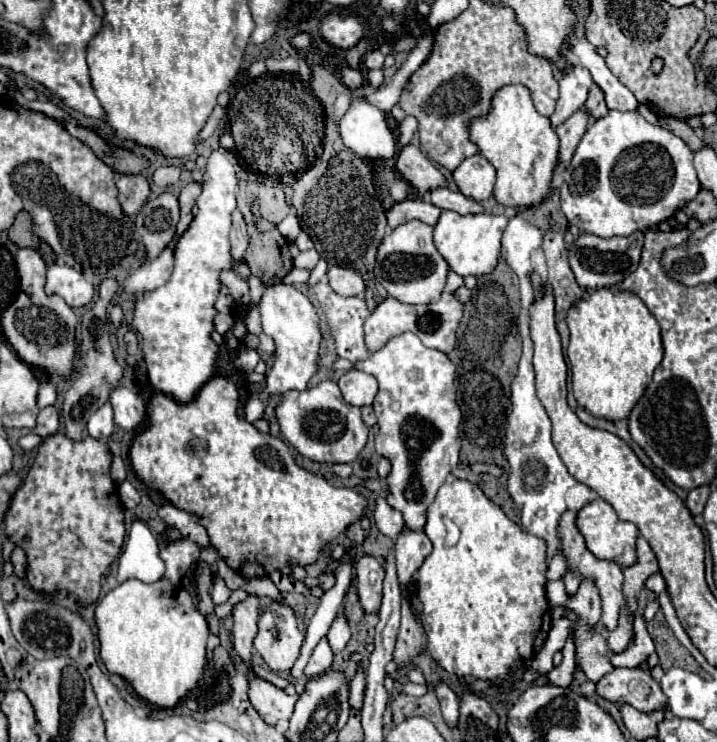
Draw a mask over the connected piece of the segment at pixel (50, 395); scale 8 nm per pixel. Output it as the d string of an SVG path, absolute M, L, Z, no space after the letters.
M47 380L41 384L39 388L39 394L37 394L37 406L39 408L47 408L55 402L55 396L57 396L57 384L55 380Z

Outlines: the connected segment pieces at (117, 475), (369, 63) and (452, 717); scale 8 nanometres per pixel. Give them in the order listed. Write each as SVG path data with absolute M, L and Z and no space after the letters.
M113 456L111 463L111 477L116 484L121 484L126 479L126 466L119 456Z
M371 50L371 52L365 54L363 64L365 64L367 68L383 68L383 54L381 54L379 50Z
M439 682L435 686L435 694L437 694L439 702L441 702L441 712L443 712L445 722L449 726L455 726L457 718L459 718L459 698L457 698L457 694L445 682Z

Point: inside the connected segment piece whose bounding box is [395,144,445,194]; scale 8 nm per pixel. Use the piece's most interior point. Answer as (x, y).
(416, 168)

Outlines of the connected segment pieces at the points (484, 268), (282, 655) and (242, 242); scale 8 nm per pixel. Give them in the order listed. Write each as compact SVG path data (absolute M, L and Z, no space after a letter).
M443 210L437 224L433 226L433 242L439 254L445 258L451 270L455 270L459 276L479 276L489 274L499 260L501 252L501 234L507 226L509 218L503 215L467 214L461 216L451 210Z
M273 602L259 616L259 632L253 644L273 672L285 672L291 670L299 658L303 640L305 636L299 630L293 610L285 604Z
M235 210L233 212L233 228L231 228L231 256L235 260L241 260L247 250L247 244L249 244L249 236L247 236L243 214L239 210Z

